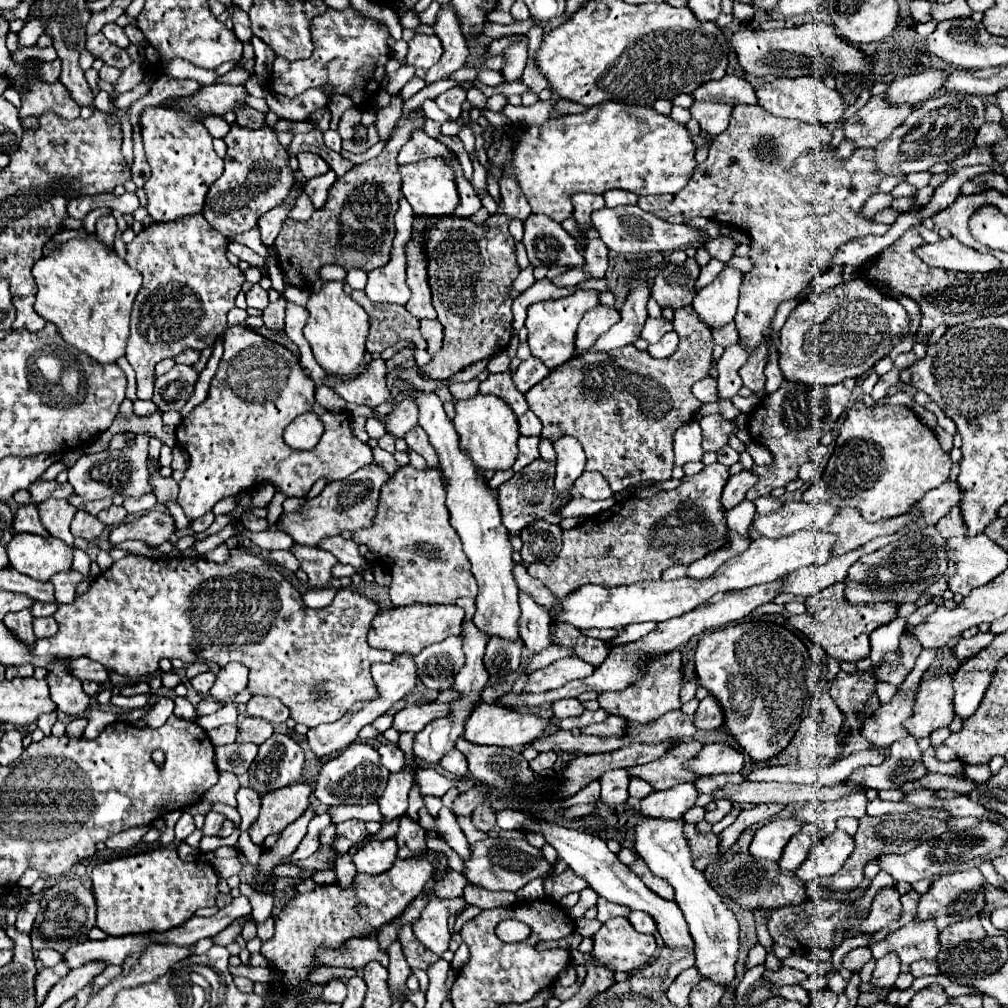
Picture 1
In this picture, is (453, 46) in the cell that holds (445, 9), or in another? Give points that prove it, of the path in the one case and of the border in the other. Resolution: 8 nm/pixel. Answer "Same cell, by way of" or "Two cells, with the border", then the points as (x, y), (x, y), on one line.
Same cell, by way of (451, 28)

